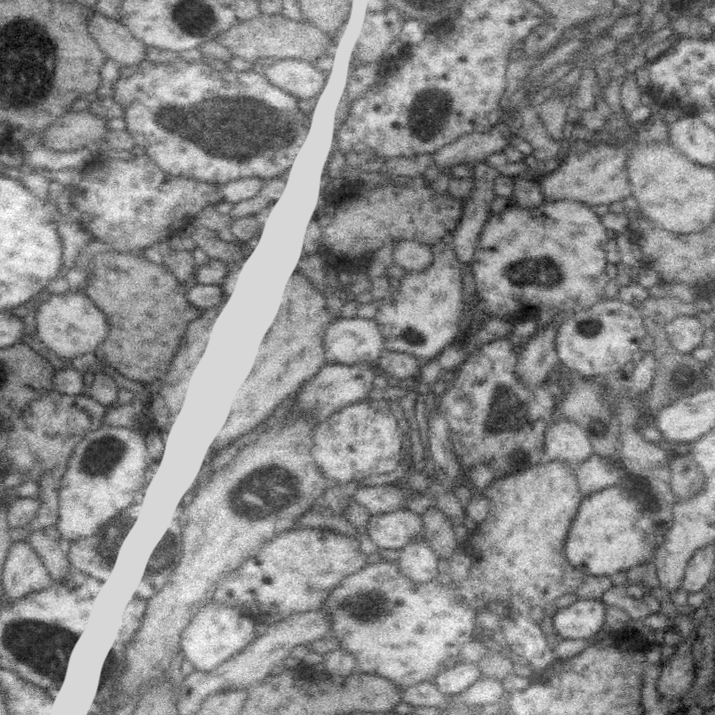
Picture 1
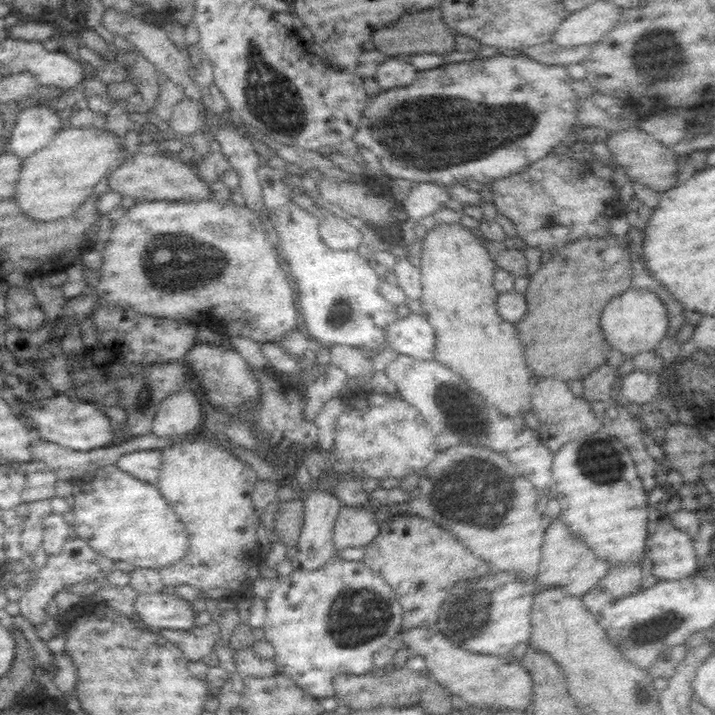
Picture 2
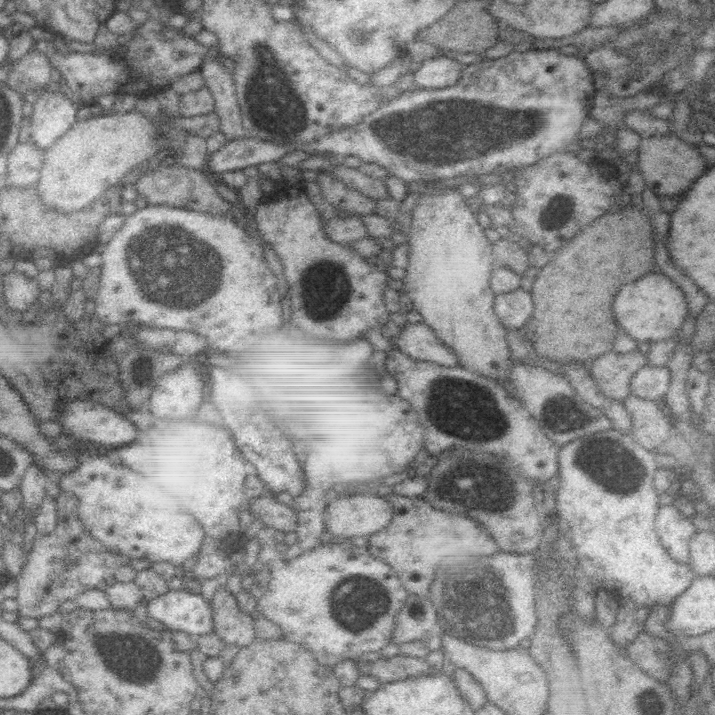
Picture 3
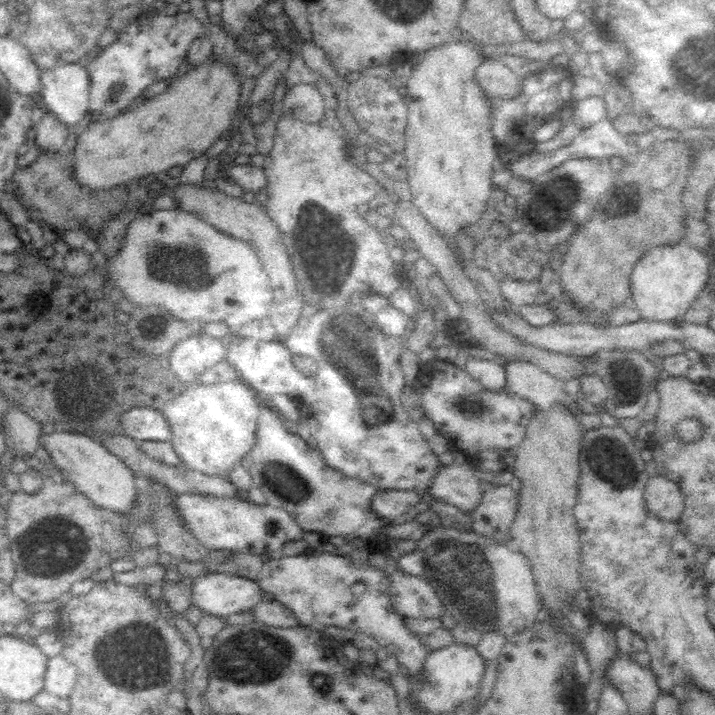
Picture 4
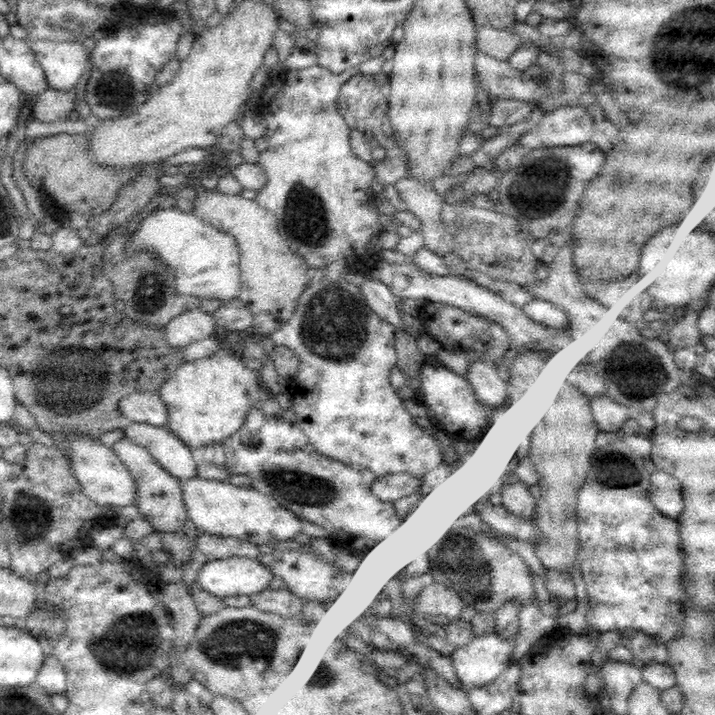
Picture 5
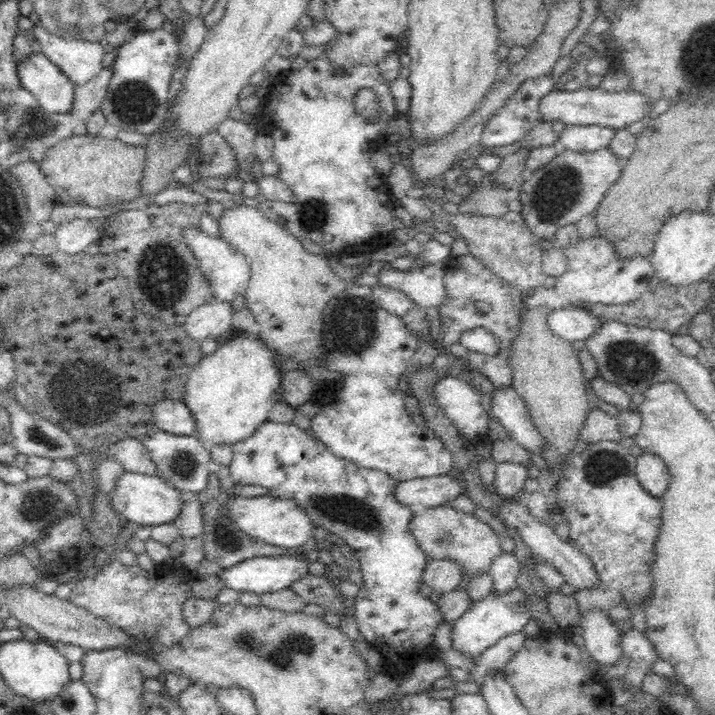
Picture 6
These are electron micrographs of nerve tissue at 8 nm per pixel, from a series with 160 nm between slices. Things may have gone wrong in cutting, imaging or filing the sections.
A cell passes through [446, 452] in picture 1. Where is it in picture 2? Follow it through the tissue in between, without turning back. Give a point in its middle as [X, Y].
[326, 381]

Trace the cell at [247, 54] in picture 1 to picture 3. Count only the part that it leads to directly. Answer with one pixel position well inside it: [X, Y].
[468, 28]

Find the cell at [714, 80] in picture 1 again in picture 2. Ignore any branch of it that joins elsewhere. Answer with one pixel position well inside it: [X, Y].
[7, 57]

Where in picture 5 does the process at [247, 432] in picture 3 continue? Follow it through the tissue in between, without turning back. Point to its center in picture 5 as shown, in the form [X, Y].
[277, 457]

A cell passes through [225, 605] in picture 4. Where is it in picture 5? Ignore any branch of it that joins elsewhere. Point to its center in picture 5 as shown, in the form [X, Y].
[235, 576]

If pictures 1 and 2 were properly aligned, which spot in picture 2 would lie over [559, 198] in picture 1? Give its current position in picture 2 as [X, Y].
[165, 191]

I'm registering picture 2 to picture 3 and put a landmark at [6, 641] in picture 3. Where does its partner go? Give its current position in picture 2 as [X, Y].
[3, 626]

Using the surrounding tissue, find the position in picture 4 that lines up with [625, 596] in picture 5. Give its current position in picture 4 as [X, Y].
[616, 588]

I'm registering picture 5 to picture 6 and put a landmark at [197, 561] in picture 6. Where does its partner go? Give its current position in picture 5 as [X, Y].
[185, 551]

